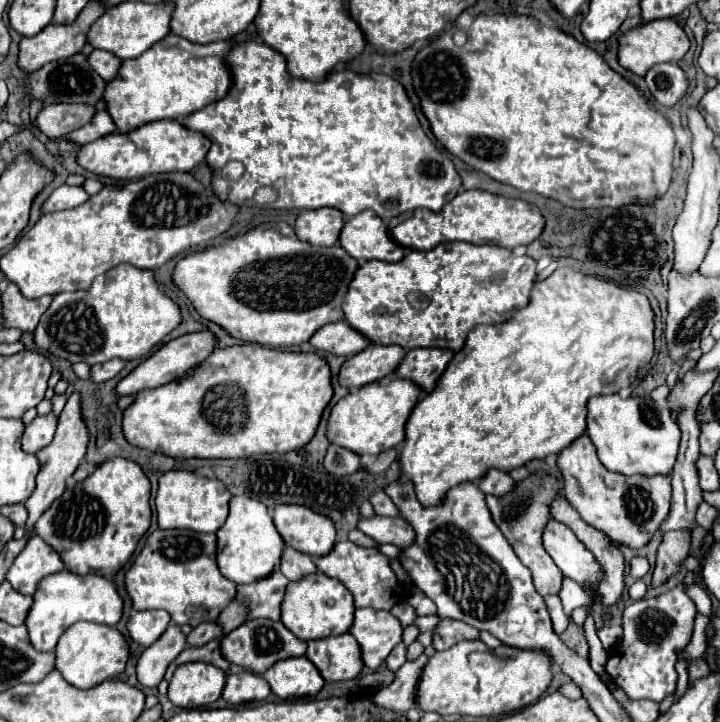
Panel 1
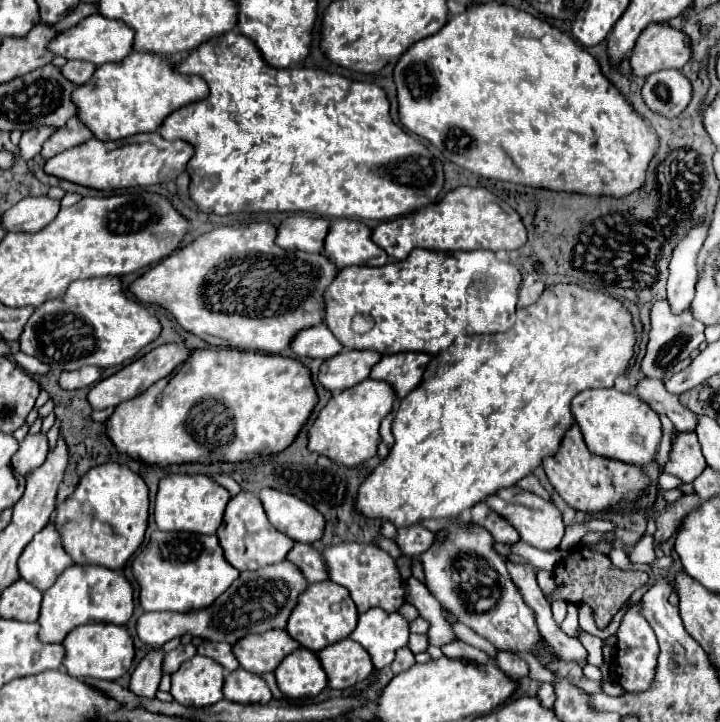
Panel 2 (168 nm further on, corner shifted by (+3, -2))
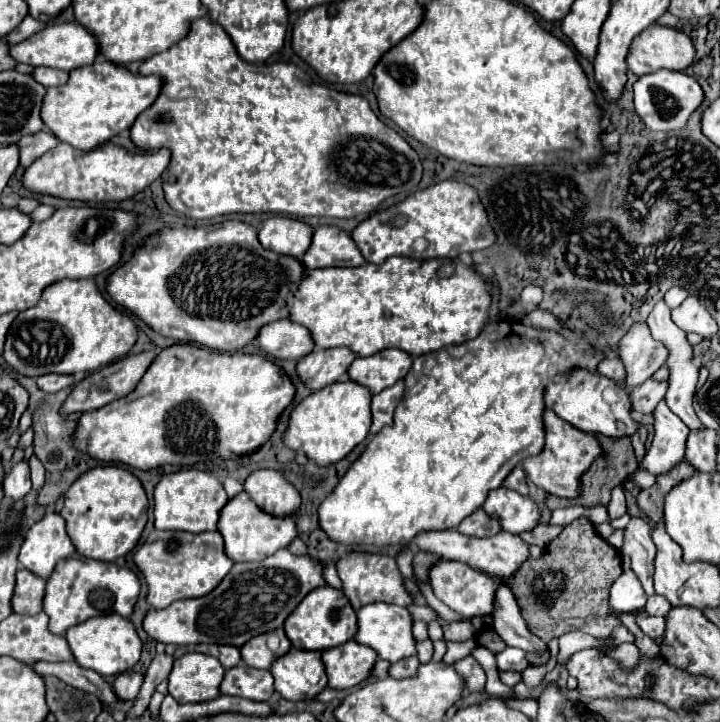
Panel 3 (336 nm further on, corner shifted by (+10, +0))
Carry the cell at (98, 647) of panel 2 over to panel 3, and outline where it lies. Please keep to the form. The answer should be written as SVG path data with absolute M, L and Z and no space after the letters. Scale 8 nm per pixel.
M101 615L101 617L87 619L85 623L69 627L65 639L79 667L93 669L103 677L129 671L139 661L141 655L141 639L137 637L135 627L131 625L129 619L123 619L119 615Z

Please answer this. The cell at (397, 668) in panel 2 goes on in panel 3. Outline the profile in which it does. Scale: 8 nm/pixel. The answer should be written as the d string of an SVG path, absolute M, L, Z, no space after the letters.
M413 655L413 657L409 657L409 659L401 659L401 661L393 663L391 669L389 669L389 675L395 677L395 679L413 677L413 675L417 675L417 667L419 667L419 659Z

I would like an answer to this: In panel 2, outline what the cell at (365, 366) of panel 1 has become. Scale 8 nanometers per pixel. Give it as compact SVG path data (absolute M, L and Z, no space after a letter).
M344 349L338 355L326 359L320 365L318 381L328 391L342 391L370 375L374 363L380 361L380 353L376 351L352 351Z

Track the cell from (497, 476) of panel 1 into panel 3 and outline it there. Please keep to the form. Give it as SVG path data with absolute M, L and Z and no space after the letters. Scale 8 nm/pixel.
M505 487L491 491L489 499L483 503L483 509L501 523L503 531L513 535L535 529L541 519L541 511L529 495L521 495Z

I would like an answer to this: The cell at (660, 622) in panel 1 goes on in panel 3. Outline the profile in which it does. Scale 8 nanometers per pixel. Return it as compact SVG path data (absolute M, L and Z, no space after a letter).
M637 617L637 625L651 639L661 637L663 631L665 631L665 619L663 617Z

